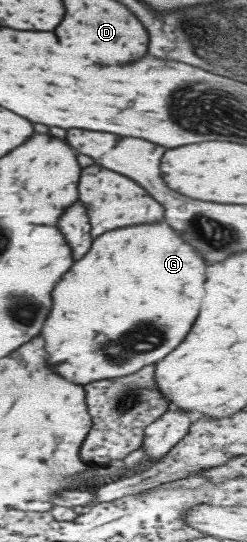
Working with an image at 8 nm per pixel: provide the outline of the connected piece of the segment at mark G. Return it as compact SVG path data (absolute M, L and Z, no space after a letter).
M165 222L121 227L120 229L108 230L105 234L96 237L92 240L87 254L79 257L76 261L72 261L71 268L61 275L61 278L52 288L50 296L53 296L53 304L51 304L51 310L49 310L49 318L45 318L43 328L41 328L41 336L43 336L43 342L45 342L43 350L47 352L53 370L59 376L63 376L63 378L67 378L75 384L89 384L93 380L127 376L136 373L141 366L153 364L155 360L161 360L163 356L167 356L189 332L193 320L197 318L197 310L199 310L201 298L203 298L205 260L201 260L201 254L197 254L193 250L193 246L189 246L187 242L181 242L179 234L173 232Z

